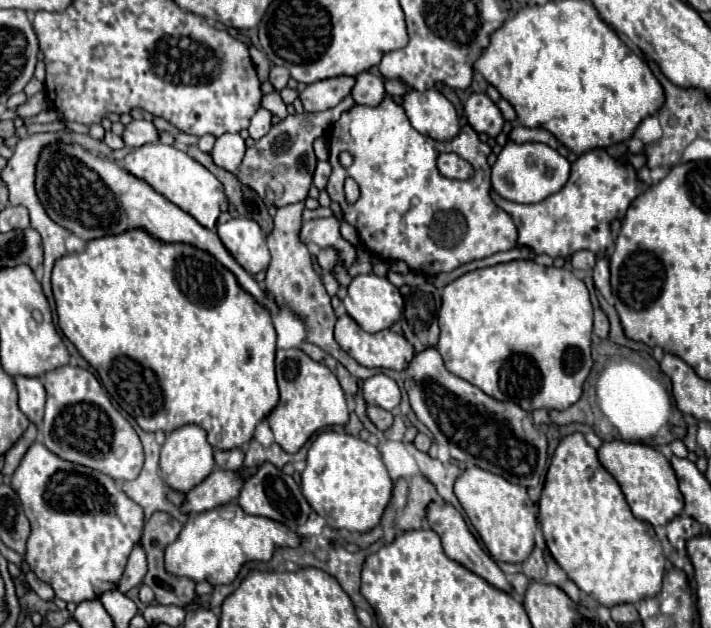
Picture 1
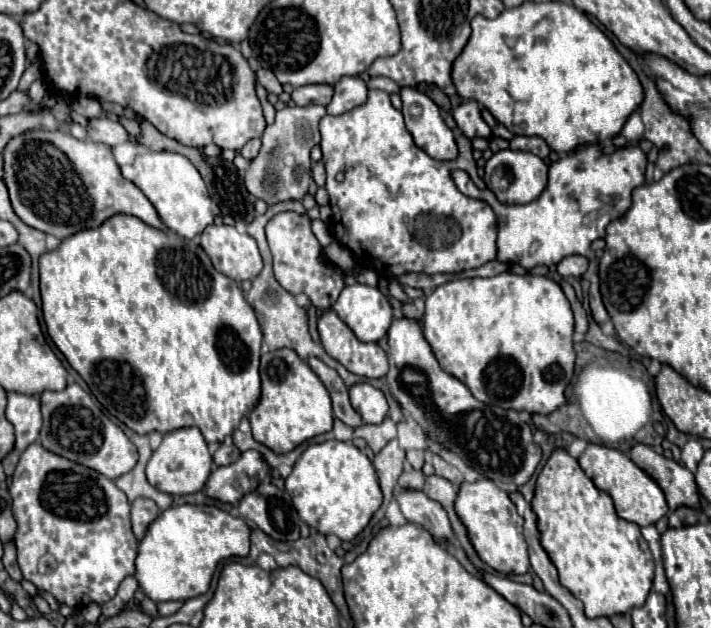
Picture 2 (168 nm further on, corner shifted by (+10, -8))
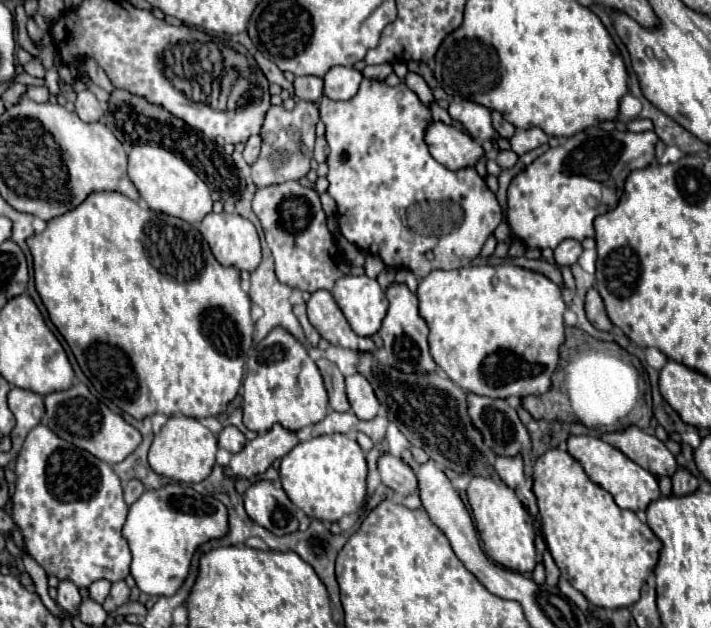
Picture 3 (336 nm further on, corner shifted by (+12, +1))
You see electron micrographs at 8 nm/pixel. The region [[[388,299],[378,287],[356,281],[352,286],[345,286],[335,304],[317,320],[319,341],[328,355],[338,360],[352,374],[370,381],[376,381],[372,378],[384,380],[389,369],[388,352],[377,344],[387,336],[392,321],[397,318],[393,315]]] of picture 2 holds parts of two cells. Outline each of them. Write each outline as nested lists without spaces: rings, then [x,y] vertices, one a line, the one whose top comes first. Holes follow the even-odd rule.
[[[356,281],[356,284],[343,288],[340,297],[330,308],[358,340],[378,342],[387,336],[392,321],[397,318],[388,299],[378,287]]]
[[[330,308],[317,321],[317,329],[320,334],[319,341],[328,355],[338,360],[352,374],[357,374],[357,376],[364,377],[364,379],[370,381],[376,381],[372,378],[380,378],[381,381],[384,380],[389,369],[388,352],[382,350],[377,342],[361,342],[361,340],[358,340],[354,332],[334,312],[334,309]]]

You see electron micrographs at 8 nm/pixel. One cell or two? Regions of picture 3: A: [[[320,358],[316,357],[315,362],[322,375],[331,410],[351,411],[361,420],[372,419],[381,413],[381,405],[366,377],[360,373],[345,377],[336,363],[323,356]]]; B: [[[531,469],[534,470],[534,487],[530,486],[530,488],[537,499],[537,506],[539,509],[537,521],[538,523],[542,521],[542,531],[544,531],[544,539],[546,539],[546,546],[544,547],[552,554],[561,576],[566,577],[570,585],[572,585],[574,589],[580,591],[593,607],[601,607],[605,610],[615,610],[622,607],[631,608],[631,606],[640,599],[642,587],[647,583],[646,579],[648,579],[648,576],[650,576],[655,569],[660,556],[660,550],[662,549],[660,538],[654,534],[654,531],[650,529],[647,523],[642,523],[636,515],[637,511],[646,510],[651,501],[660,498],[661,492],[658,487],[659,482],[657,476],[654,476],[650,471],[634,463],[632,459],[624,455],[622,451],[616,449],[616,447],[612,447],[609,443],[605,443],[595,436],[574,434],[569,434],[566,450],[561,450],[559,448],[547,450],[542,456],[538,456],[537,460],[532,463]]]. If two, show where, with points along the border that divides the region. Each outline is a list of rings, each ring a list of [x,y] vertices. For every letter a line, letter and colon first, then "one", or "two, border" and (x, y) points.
A: two, border (345, 377), (345, 395), (351, 410)
B: two, border (566, 449), (581, 465), (585, 474), (603, 488), (617, 506), (635, 512)

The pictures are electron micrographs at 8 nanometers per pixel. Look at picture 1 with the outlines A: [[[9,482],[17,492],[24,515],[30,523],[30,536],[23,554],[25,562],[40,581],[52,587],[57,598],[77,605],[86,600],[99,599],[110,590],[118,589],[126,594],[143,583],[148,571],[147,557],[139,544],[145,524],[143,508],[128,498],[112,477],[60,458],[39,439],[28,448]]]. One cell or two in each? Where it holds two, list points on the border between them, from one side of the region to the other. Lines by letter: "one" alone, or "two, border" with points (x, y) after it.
A: two, border (138, 542), (128, 554), (123, 573), (117, 583), (117, 588)

